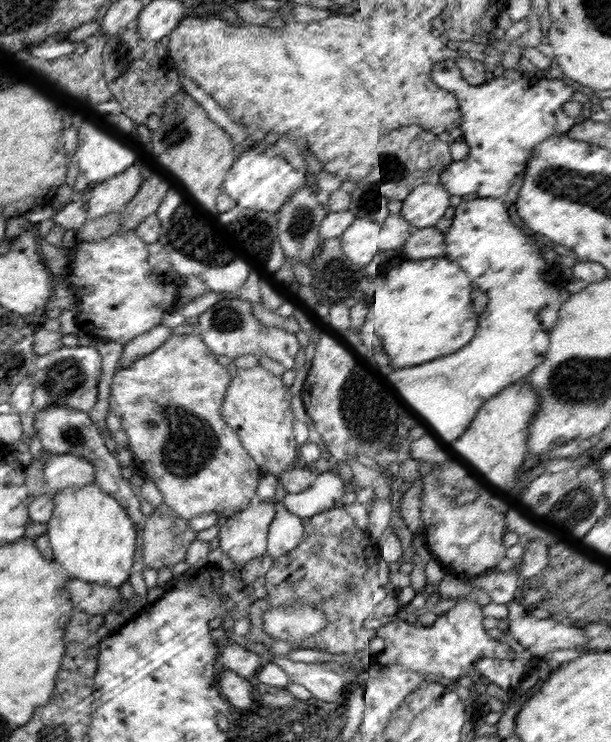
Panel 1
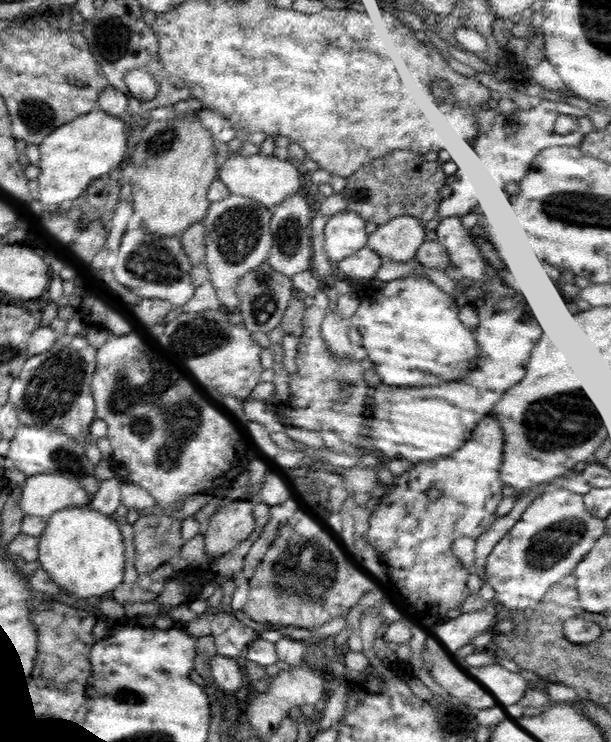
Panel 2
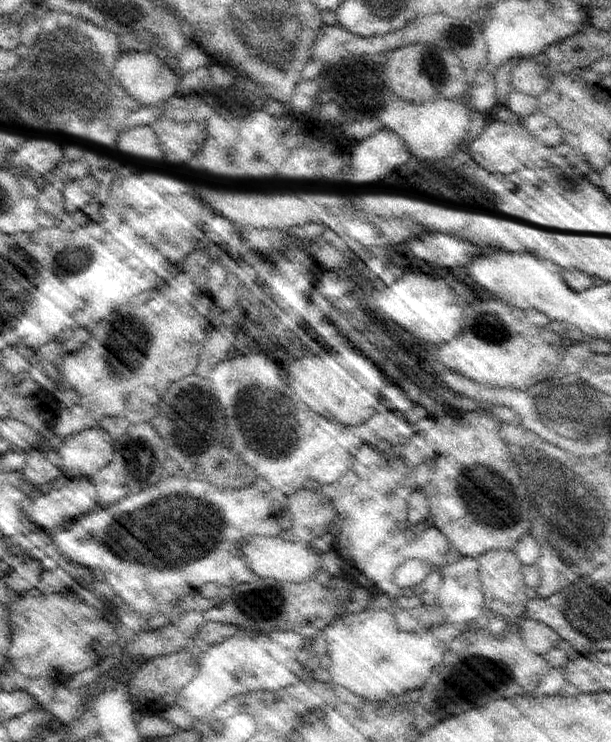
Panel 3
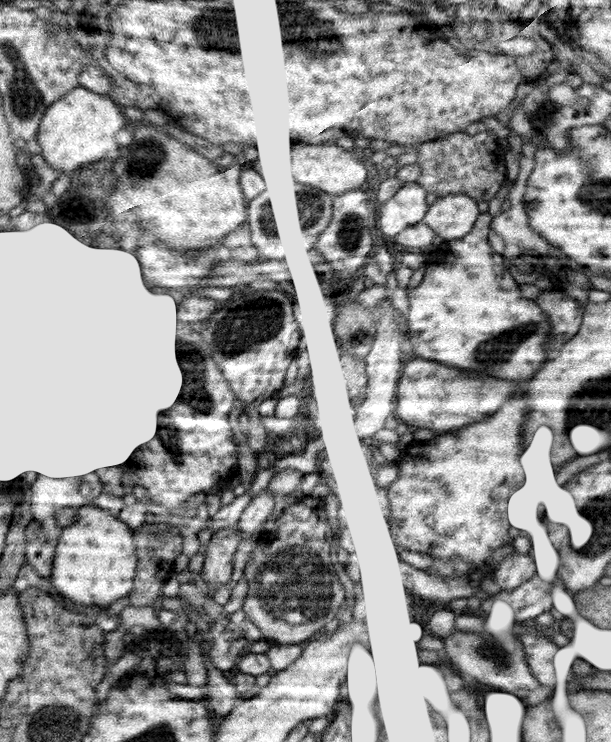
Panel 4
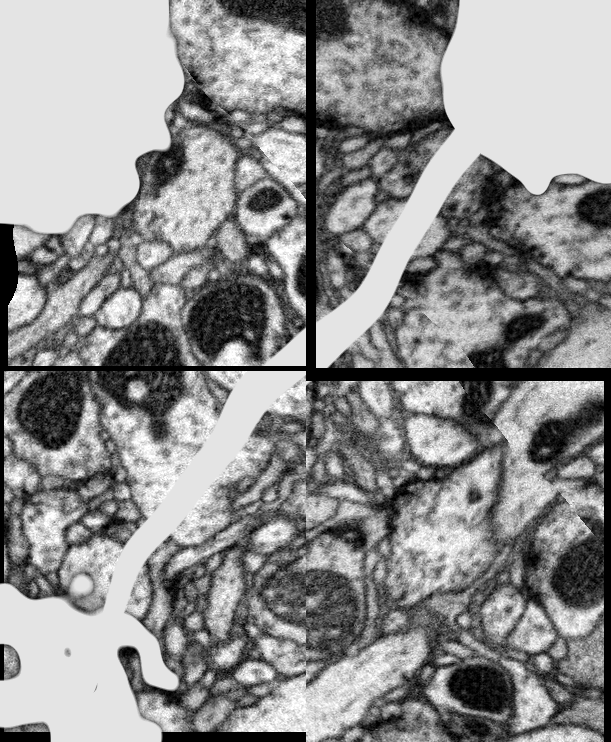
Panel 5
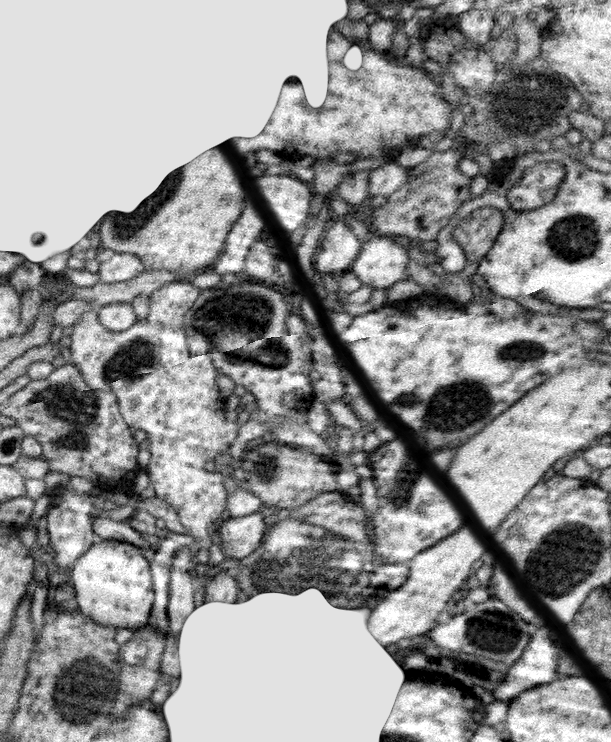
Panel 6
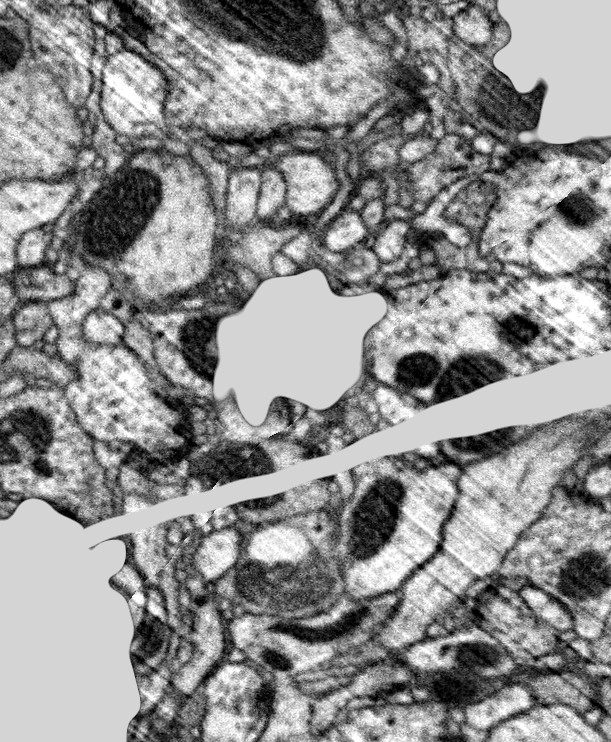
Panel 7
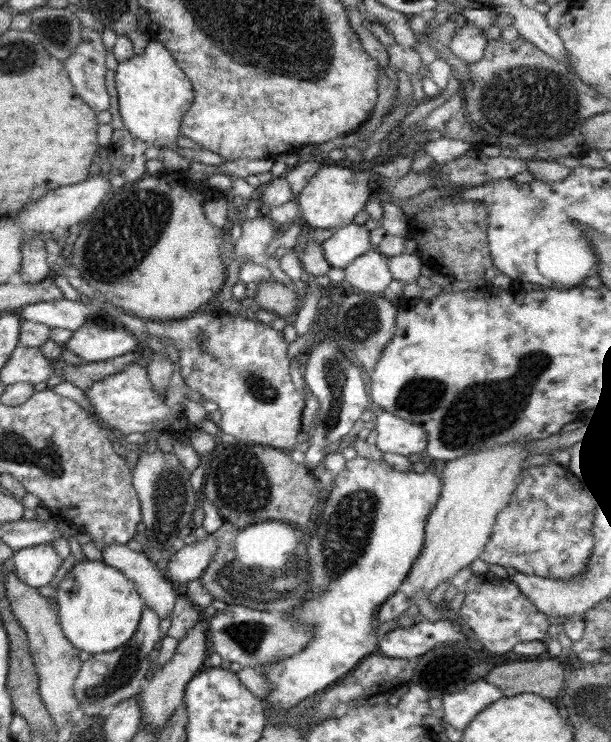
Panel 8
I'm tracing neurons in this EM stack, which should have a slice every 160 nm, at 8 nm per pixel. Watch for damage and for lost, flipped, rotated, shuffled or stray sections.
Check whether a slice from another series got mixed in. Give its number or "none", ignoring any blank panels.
3

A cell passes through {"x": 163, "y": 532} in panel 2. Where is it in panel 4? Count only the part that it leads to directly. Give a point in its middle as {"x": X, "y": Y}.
{"x": 156, "y": 545}

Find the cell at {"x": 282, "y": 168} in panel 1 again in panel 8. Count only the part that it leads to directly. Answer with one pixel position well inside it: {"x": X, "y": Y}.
{"x": 333, "y": 196}

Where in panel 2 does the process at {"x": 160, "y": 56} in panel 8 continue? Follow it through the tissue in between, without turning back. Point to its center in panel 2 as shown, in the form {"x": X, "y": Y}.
{"x": 73, "y": 155}

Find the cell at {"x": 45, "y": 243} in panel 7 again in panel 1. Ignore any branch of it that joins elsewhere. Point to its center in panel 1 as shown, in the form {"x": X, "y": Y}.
{"x": 107, "y": 197}

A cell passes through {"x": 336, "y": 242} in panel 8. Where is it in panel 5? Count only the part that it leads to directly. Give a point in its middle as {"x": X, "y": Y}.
{"x": 351, "y": 208}

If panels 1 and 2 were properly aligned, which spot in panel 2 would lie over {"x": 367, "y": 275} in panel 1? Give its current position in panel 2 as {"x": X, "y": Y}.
{"x": 350, "y": 266}

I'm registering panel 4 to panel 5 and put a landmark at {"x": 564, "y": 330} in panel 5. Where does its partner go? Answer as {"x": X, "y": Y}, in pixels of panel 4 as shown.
{"x": 582, "y": 334}

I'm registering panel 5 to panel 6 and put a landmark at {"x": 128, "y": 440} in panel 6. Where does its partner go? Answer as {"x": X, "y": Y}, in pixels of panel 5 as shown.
{"x": 101, "y": 449}

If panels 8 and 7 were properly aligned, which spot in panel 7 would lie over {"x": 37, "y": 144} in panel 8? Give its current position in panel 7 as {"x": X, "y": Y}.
{"x": 31, "y": 135}

